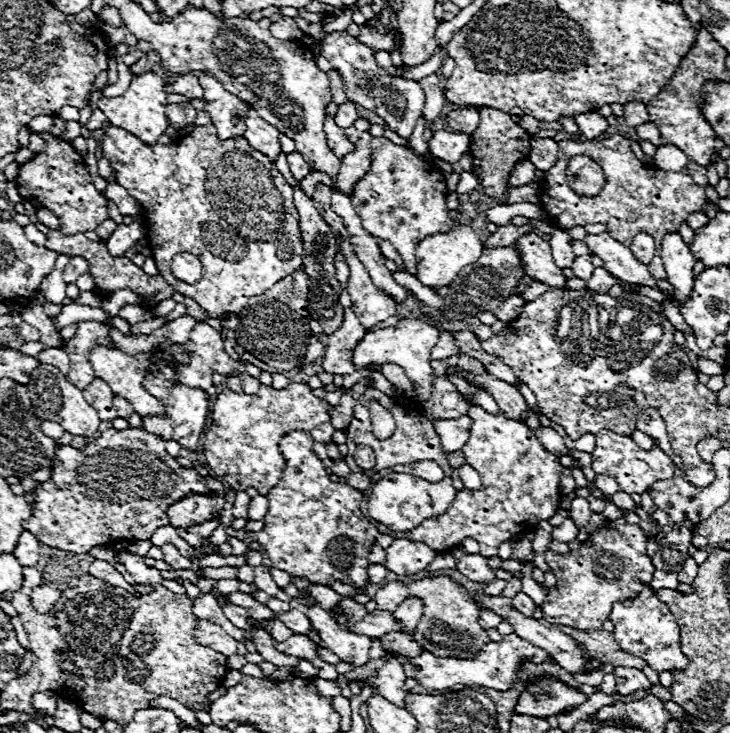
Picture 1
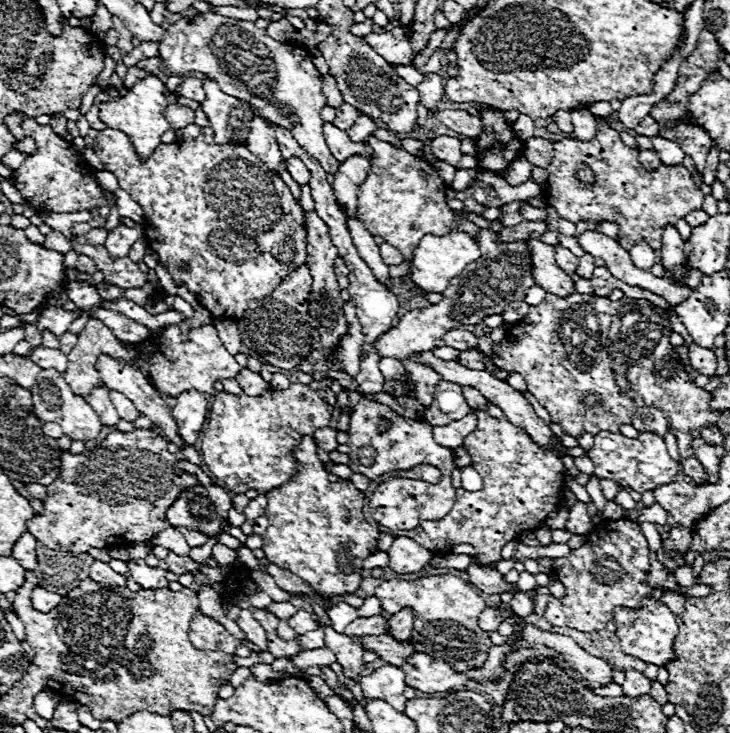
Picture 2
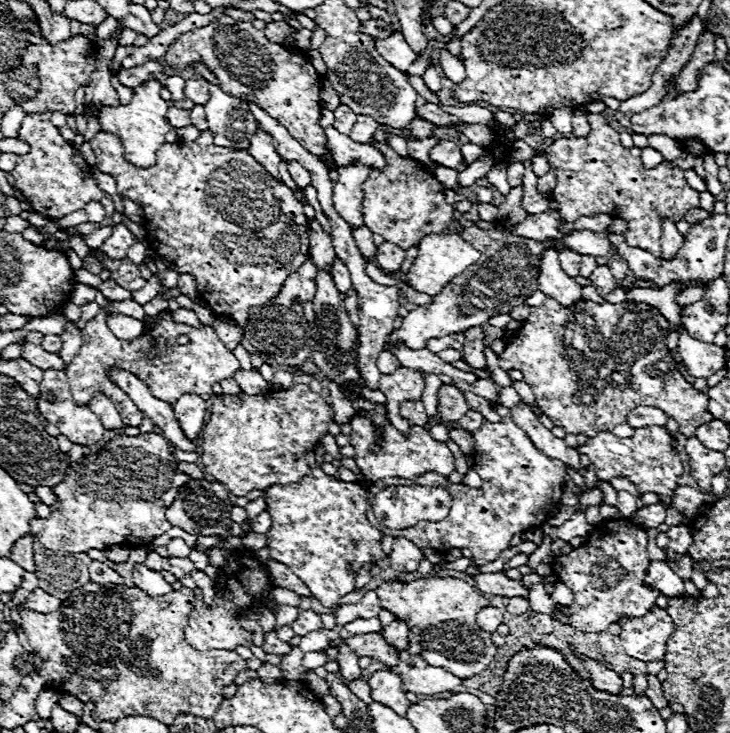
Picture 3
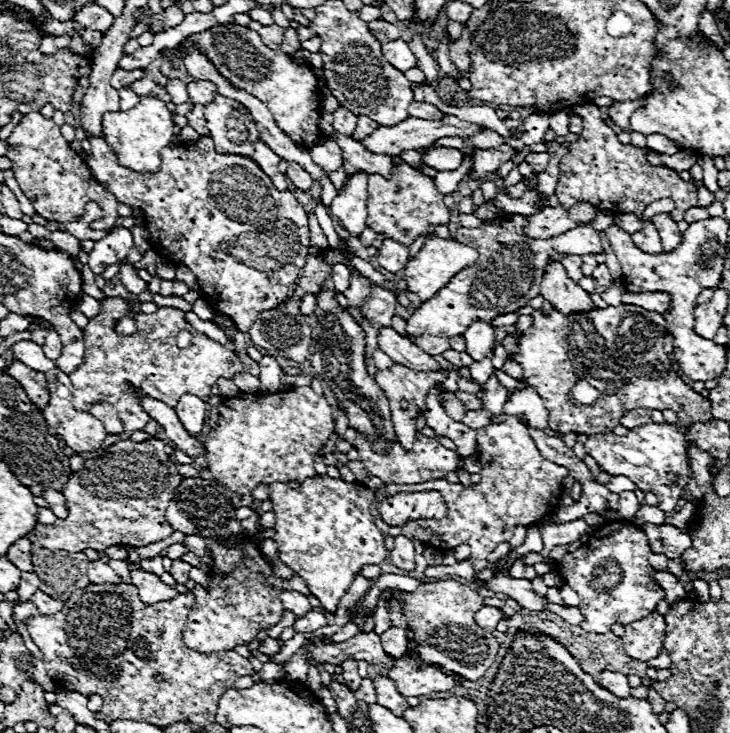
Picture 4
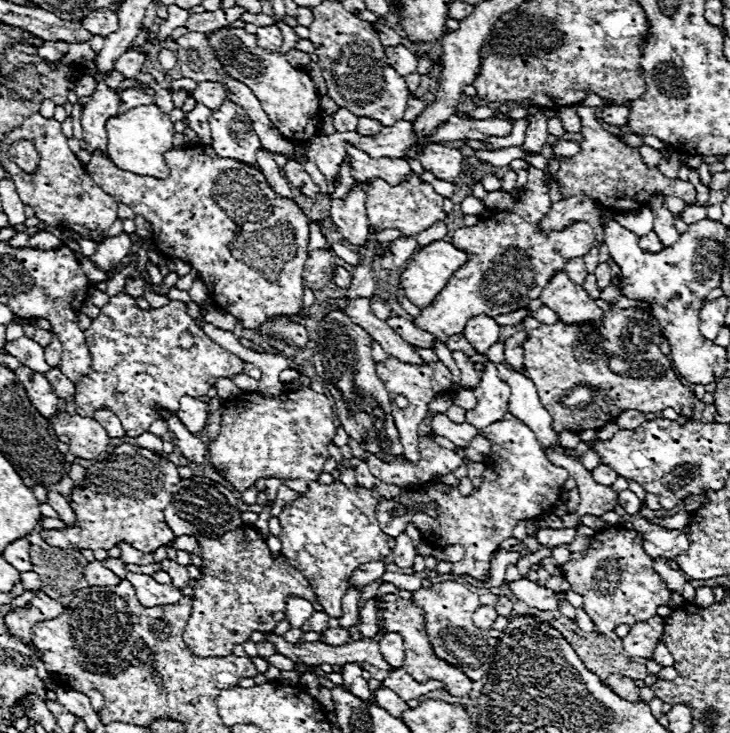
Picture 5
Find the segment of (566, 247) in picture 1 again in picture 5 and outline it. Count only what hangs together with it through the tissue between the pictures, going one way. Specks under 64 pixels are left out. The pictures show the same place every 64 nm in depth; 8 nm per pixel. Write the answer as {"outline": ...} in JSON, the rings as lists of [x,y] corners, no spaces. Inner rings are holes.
{"outline":[[[582,258],[568,260],[568,264],[564,266],[564,272],[566,272],[566,276],[568,276],[572,282],[576,282],[576,284],[582,284],[582,282],[584,282],[584,278],[588,276],[588,272],[586,272],[586,268],[584,268],[584,260],[582,260]]]}

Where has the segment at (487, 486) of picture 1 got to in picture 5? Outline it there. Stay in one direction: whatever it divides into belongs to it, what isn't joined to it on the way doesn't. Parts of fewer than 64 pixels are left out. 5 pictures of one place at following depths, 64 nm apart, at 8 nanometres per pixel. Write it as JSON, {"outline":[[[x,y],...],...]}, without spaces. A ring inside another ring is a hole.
{"outline":[[[518,418],[512,420],[500,420],[496,424],[490,424],[488,428],[480,430],[484,438],[490,440],[490,456],[484,460],[484,474],[480,488],[474,488],[472,494],[462,496],[457,486],[446,484],[430,484],[422,486],[416,491],[403,489],[403,494],[396,498],[400,502],[428,502],[436,500],[440,502],[440,514],[438,518],[430,518],[426,514],[406,514],[406,516],[392,517],[391,512],[397,505],[395,500],[380,498],[376,506],[376,516],[380,528],[390,538],[396,538],[404,532],[406,524],[412,522],[422,540],[436,546],[446,548],[452,544],[462,544],[466,548],[466,558],[454,564],[454,574],[468,572],[470,576],[478,580],[486,580],[484,576],[490,570],[492,554],[498,550],[500,542],[506,538],[512,538],[512,530],[522,520],[534,520],[540,518],[544,512],[550,512],[560,502],[560,488],[568,478],[568,472],[560,466],[554,466],[550,460],[546,460],[534,432],[520,422]]]}

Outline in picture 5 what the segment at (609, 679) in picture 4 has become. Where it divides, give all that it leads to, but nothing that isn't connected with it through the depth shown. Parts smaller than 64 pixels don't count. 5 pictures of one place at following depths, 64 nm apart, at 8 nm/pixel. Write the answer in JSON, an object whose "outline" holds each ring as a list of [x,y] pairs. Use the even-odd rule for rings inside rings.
{"outline":[[[610,674],[604,684],[608,684],[620,698],[624,700],[640,700],[638,696],[638,686],[634,686],[634,682],[626,676],[620,676],[620,674]]]}

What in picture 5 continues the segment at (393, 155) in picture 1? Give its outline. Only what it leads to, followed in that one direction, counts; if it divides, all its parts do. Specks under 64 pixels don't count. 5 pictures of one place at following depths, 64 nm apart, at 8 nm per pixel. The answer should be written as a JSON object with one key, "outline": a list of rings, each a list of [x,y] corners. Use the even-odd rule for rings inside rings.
{"outline":[[[410,172],[398,186],[390,186],[388,182],[374,178],[366,184],[366,210],[368,210],[368,222],[374,230],[386,230],[394,228],[400,230],[402,236],[418,236],[422,230],[430,228],[438,220],[446,220],[444,208],[442,208],[442,196],[434,192],[432,184],[422,182],[414,172]]]}

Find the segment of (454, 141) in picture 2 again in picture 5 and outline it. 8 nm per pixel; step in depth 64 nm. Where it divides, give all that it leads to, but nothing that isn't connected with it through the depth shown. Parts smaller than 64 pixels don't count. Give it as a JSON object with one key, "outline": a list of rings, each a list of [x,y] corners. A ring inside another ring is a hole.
{"outline":[[[430,144],[422,156],[422,166],[424,170],[430,170],[436,174],[436,178],[442,180],[458,180],[462,172],[462,154],[460,150],[452,146],[442,146],[442,144]]]}

